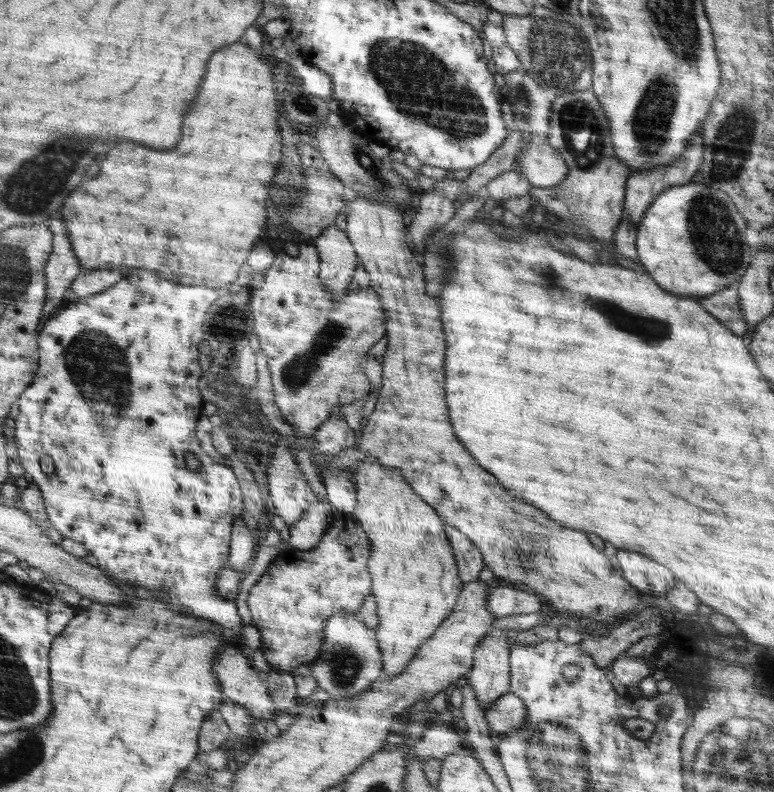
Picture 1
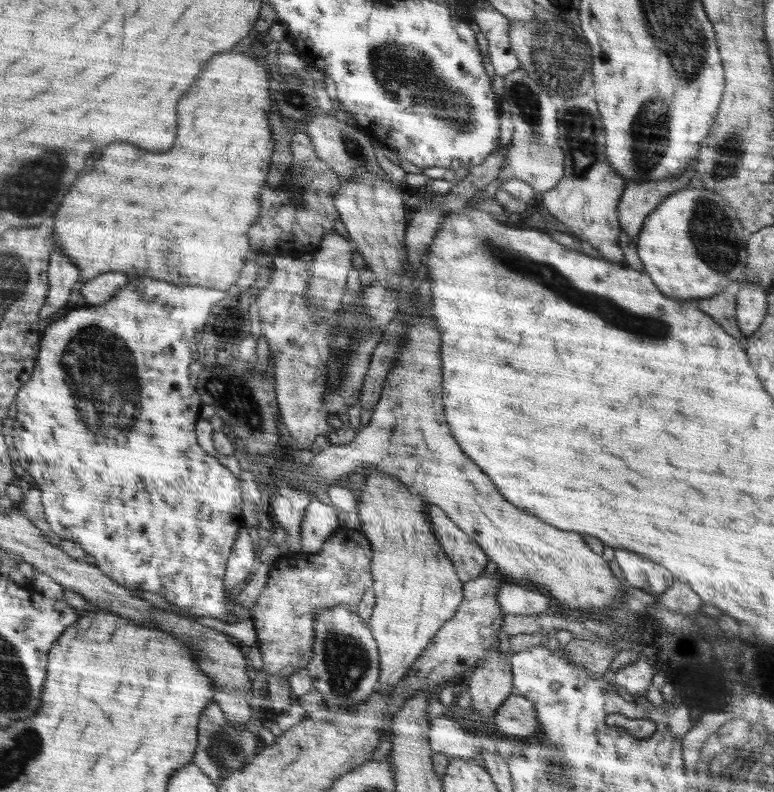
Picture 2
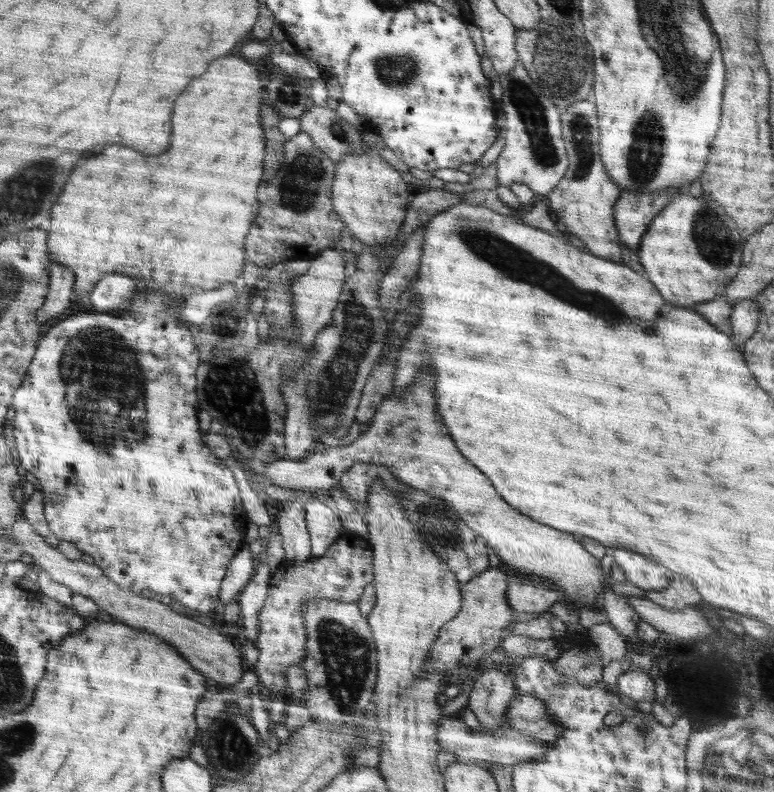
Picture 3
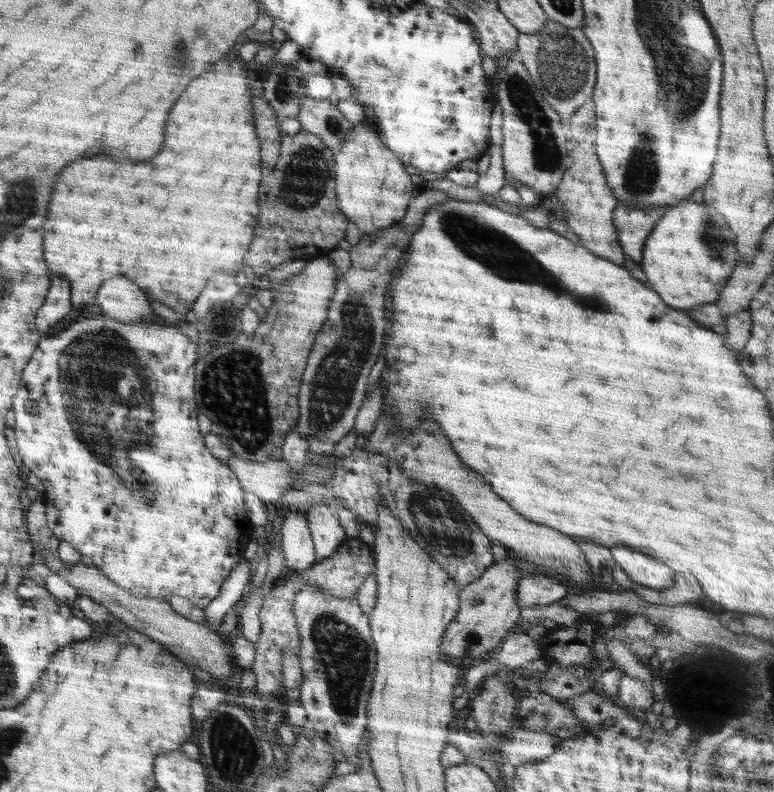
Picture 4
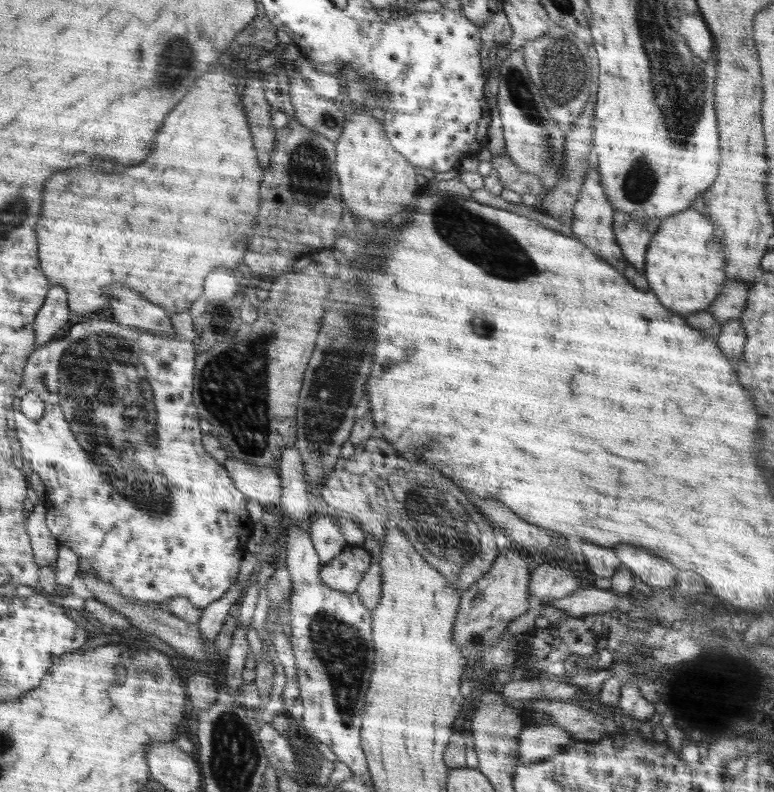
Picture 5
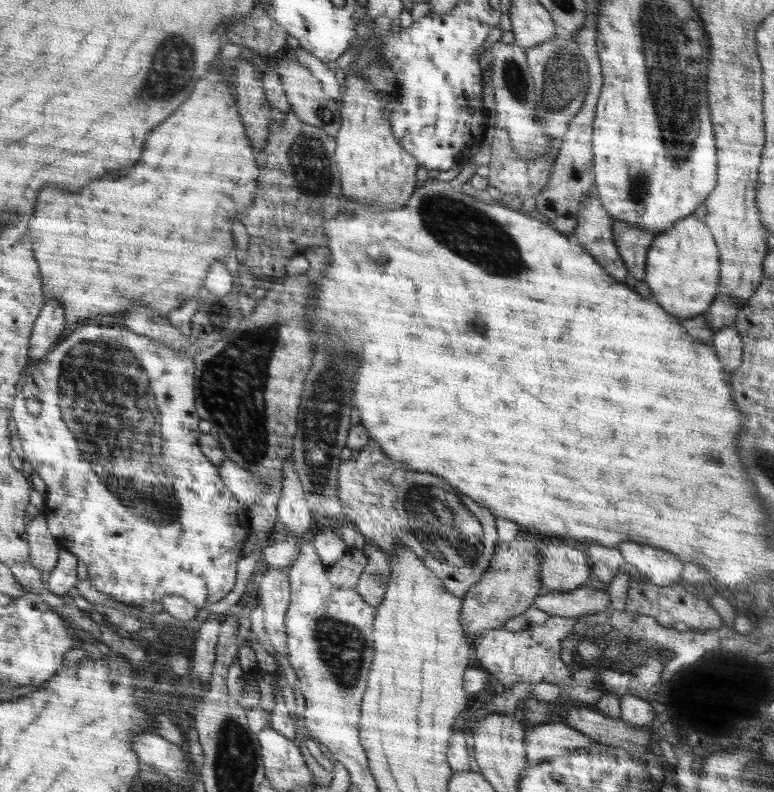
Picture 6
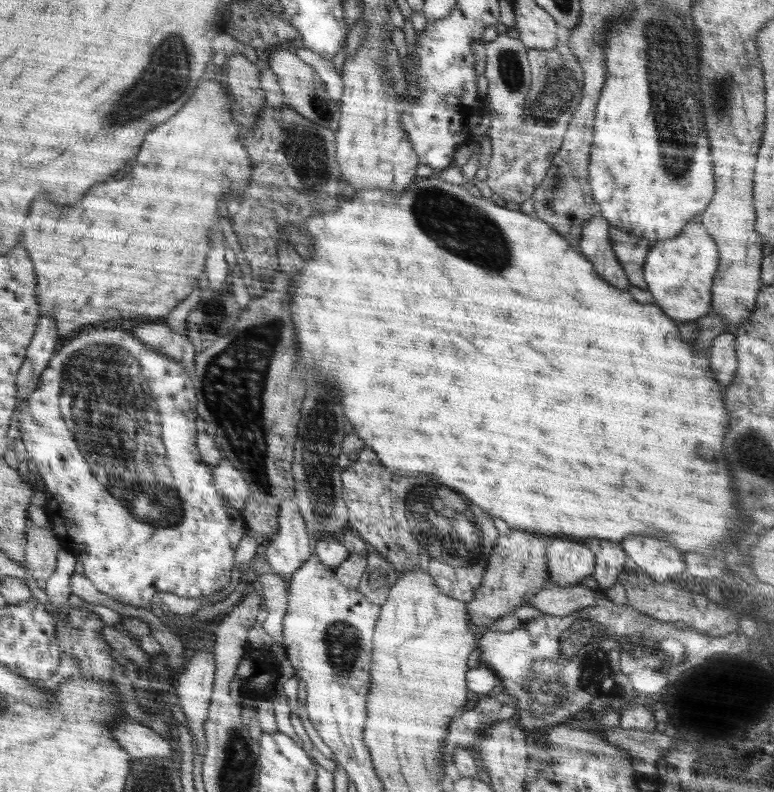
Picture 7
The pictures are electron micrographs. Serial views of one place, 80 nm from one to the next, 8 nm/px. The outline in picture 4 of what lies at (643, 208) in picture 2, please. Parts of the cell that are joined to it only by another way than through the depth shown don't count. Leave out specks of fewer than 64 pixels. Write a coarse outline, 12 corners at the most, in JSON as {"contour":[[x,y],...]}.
{"contour":[[614,210],[618,242],[640,264],[646,240],[667,210]]}

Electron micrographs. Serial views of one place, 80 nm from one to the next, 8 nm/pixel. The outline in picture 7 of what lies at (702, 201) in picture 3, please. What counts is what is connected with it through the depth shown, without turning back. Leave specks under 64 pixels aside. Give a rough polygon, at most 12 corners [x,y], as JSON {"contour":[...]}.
{"contour":[[688,222],[646,255],[644,282],[678,323],[712,310],[719,250]]}

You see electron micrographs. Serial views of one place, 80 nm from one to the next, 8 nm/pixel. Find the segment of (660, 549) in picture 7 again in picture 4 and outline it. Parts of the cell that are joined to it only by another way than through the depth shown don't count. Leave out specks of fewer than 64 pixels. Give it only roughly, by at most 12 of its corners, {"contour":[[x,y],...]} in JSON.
{"contour":[[624,546],[609,549],[634,583],[656,590],[673,585],[667,564]]}

